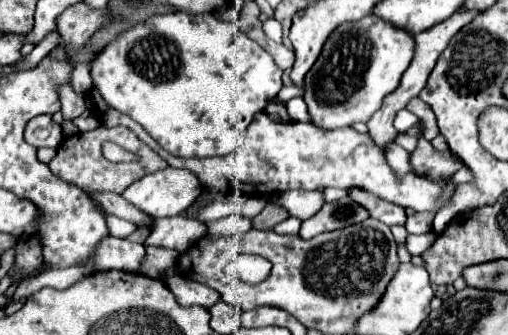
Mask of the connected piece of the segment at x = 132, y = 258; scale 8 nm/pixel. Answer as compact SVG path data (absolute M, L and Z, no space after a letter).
M109 236L103 240L93 262L87 262L87 266L93 266L95 270L141 272L141 266L145 262L145 254L147 254L145 246L133 246L125 238Z

